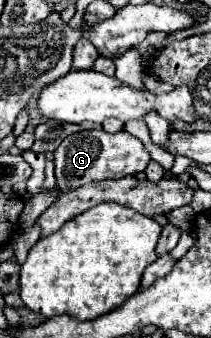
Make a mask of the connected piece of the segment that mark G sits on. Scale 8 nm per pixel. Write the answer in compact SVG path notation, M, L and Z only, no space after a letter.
M104 130L78 132L72 136L66 136L66 140L54 152L56 186L60 192L70 192L92 182L136 176L138 172L146 170L148 162L150 162L150 154L144 148L144 144L136 136L128 134L126 130L116 134L108 134Z

